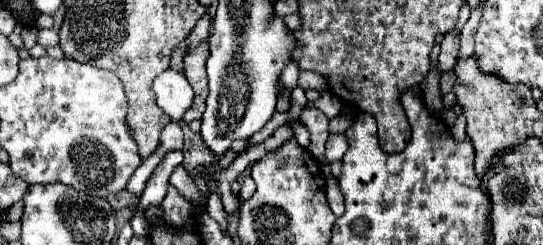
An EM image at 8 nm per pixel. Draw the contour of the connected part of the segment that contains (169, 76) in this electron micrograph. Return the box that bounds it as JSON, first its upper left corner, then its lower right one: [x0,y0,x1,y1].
[154,69,194,121]

